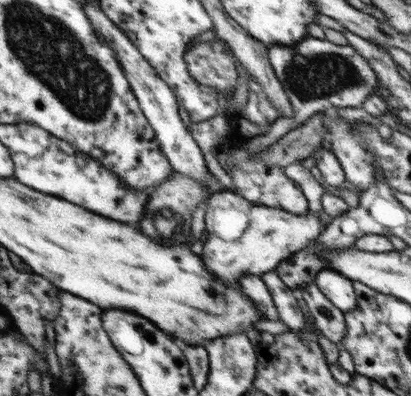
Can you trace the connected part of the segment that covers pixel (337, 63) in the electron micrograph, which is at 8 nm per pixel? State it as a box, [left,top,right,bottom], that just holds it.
[246,36,380,153]

